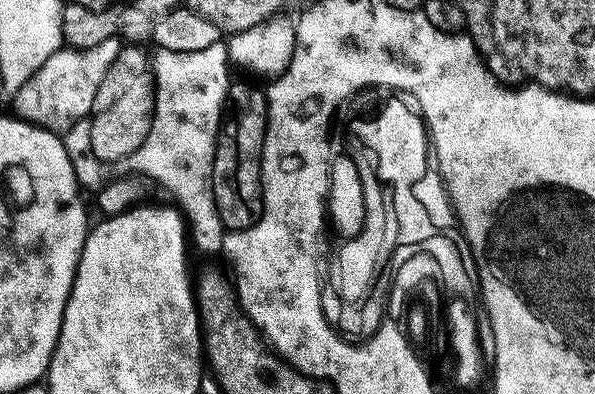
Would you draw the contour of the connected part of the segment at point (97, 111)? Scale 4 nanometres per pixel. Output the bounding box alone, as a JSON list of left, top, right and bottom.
[91,46,153,160]

